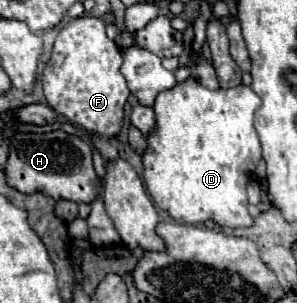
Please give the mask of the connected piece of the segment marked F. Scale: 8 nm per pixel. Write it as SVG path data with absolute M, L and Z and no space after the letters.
M82 16L64 26L54 42L52 56L42 72L42 84L48 104L74 126L114 138L122 128L124 104L130 96L126 78L120 74L122 52L106 36L100 18Z

